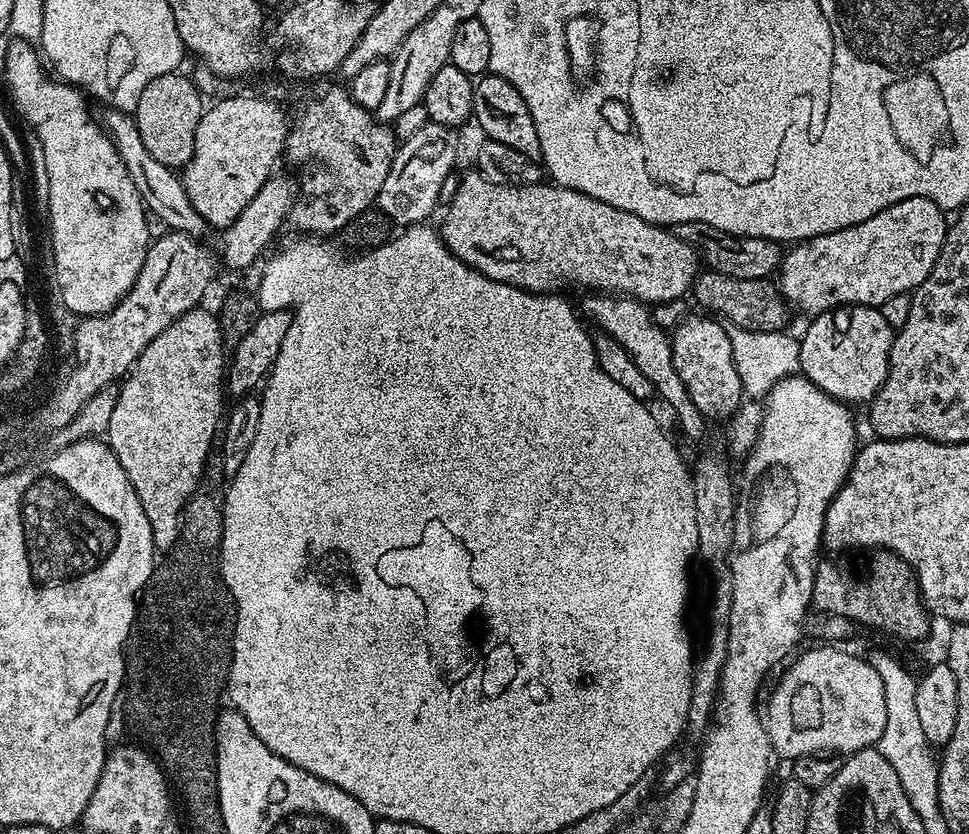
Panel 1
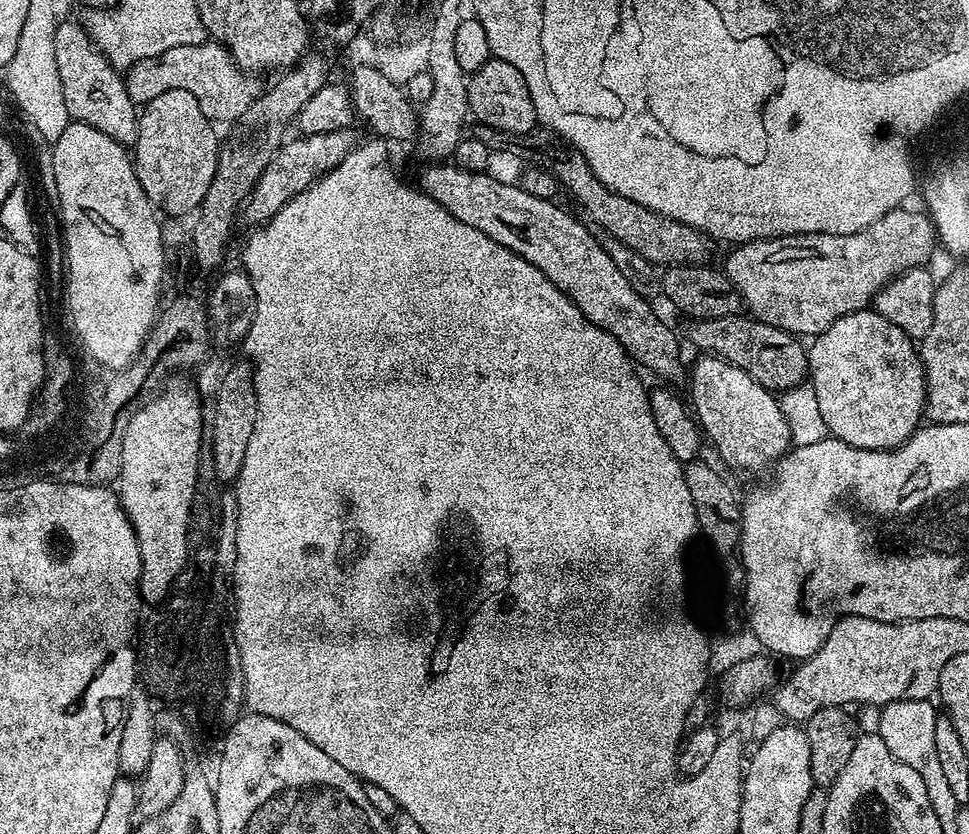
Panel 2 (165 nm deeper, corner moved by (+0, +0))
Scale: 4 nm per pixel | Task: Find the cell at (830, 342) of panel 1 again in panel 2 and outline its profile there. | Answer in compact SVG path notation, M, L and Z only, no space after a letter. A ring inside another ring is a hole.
M874 310L846 314L842 318L838 318L838 322L834 322L834 326L830 326L821 336L817 336L811 341L810 348L814 353L814 363L810 368L810 385L817 394L818 406L820 407L822 418L825 419L827 431L831 433L835 439L846 442L850 446L858 446L866 450L898 448L901 444L905 444L905 442L916 433L917 428L921 427L922 417L926 412L924 361L920 358L920 348L912 344L915 344L913 337L906 335L901 328L894 326L894 322L882 318L882 314L878 314Z

